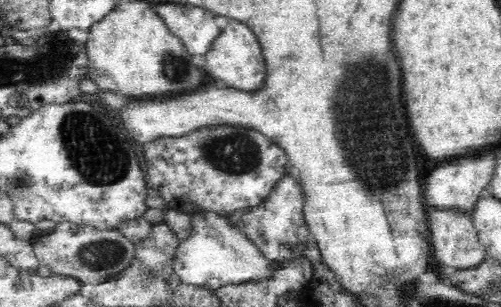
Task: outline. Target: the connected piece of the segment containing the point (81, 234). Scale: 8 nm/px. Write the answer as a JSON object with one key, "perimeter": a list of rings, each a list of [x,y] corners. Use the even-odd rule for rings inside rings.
{"perimeter":[[[72,222],[56,224],[52,233],[37,235],[32,244],[39,265],[49,267],[53,275],[74,276],[84,284],[93,285],[118,277],[133,264],[136,255],[136,243],[121,231],[102,231]]]}

